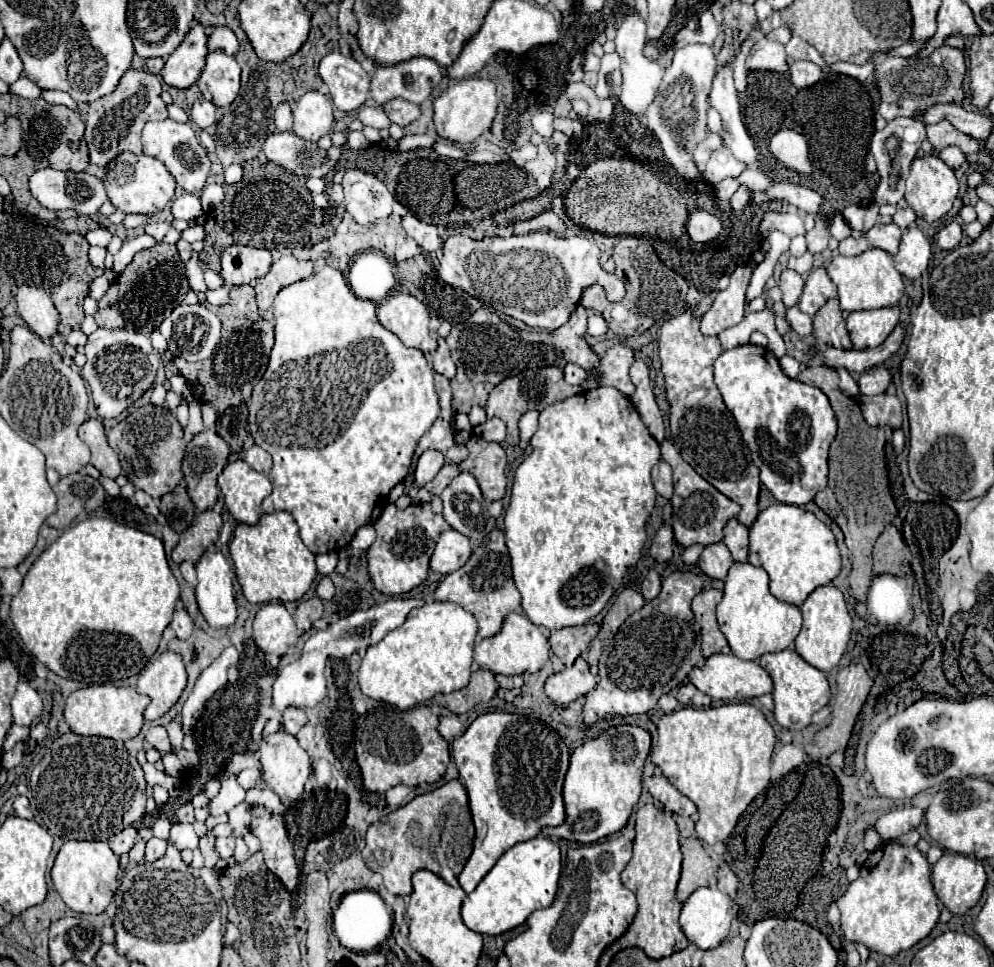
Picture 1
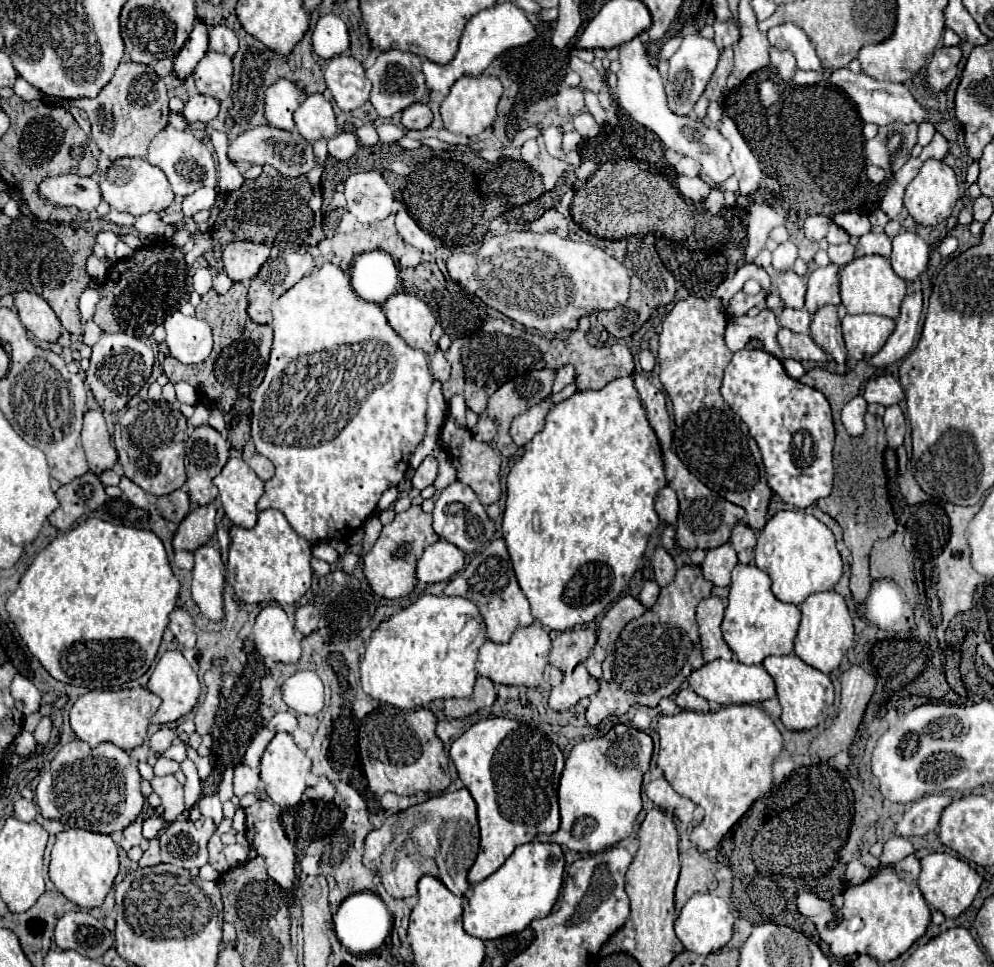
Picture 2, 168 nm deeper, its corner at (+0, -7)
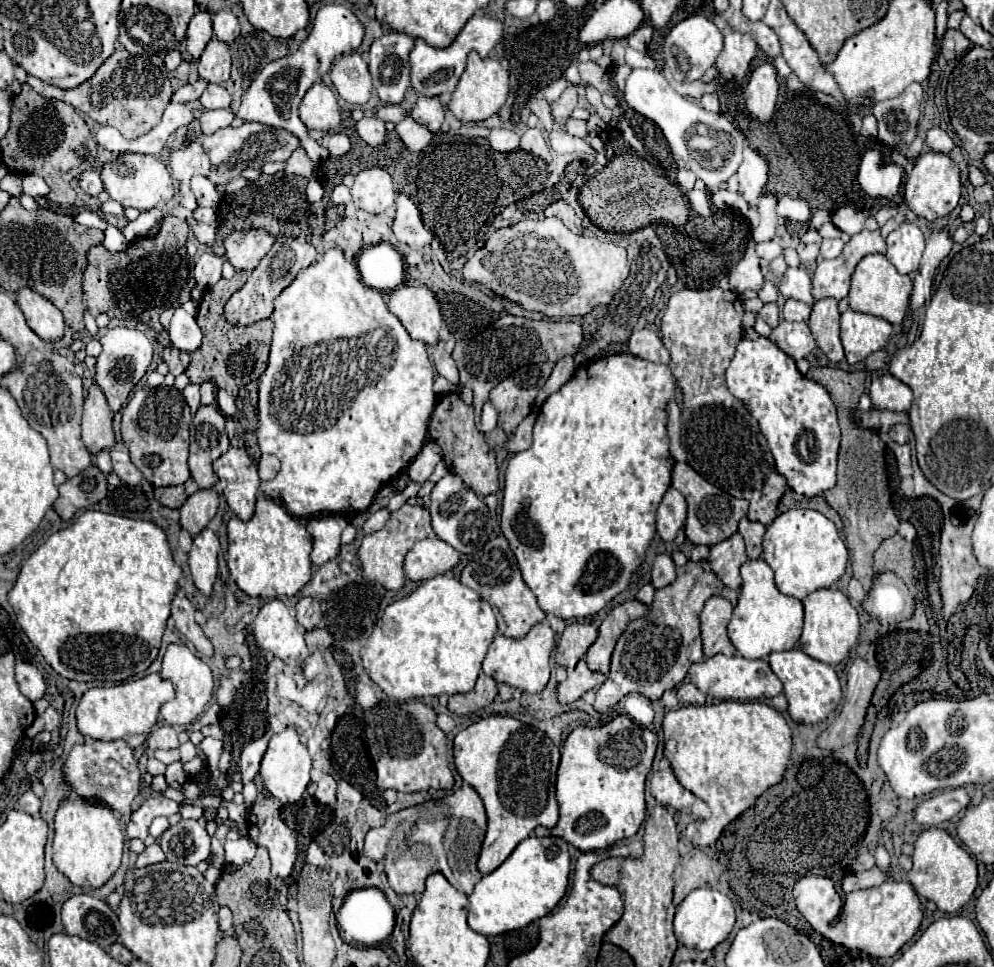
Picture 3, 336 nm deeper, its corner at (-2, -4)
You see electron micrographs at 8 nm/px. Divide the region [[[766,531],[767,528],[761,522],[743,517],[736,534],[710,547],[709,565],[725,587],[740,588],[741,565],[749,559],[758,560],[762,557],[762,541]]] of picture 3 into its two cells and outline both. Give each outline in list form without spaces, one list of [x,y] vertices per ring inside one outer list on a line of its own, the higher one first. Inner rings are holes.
[[[743,517],[739,521],[738,531],[744,538],[747,557],[750,560],[760,559],[762,557],[763,535],[767,528],[761,522],[751,521],[749,518]]]
[[[739,531],[727,540],[710,547],[708,561],[714,574],[719,577],[725,587],[739,589],[742,585],[741,565],[749,561],[744,538]]]

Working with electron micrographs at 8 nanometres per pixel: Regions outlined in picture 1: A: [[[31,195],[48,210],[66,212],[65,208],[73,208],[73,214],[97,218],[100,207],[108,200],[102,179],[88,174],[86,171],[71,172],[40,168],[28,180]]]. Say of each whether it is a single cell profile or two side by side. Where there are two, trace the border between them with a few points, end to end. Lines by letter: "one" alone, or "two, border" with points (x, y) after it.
A: one

